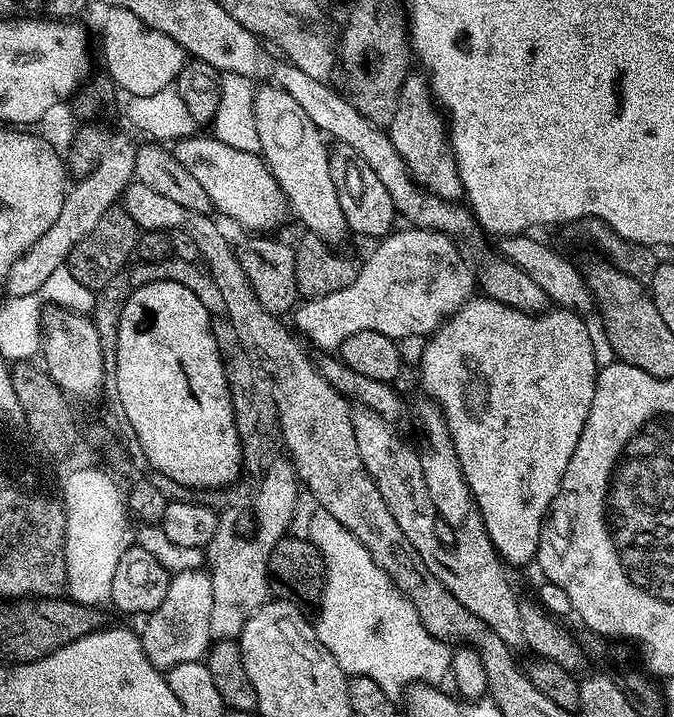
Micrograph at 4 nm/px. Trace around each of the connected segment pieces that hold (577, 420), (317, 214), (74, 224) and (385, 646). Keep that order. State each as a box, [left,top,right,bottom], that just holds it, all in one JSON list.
[[420,298,598,565],[252,86,350,246],[6,135,137,296],[307,510,452,698]]

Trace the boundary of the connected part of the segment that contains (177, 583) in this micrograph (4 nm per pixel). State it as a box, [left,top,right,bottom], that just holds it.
[139,571,214,670]

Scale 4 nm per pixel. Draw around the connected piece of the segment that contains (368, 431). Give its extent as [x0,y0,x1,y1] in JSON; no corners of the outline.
[351,406,447,578]

